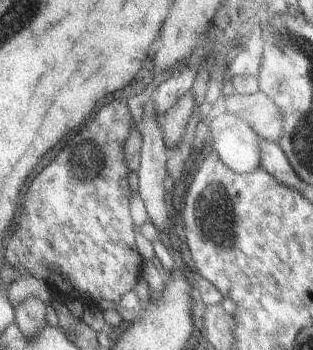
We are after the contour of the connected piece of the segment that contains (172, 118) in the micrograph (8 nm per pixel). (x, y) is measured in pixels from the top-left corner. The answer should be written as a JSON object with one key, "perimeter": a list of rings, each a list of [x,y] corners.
{"perimeter":[[[185,91],[177,100],[175,104],[162,116],[160,120],[160,131],[162,134],[162,141],[169,153],[179,140],[185,130],[187,119],[191,114],[193,108],[193,98],[190,91]]]}

